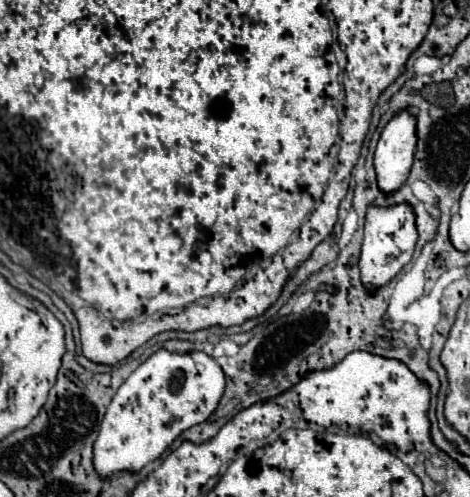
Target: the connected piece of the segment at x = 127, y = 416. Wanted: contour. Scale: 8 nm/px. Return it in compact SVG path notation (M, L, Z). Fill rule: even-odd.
M156 351L120 385L108 405L94 443L94 469L100 479L112 479L120 471L138 473L146 463L156 461L182 431L210 417L222 393L224 373L210 355Z

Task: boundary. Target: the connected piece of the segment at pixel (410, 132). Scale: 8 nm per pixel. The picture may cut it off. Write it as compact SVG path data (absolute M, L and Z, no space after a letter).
M400 111L382 131L374 153L378 189L384 195L398 191L412 167L416 149L416 121L408 111Z

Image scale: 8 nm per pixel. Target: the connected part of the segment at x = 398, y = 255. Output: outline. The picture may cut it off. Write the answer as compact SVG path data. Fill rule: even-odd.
M408 205L394 207L370 207L366 215L364 227L364 243L360 253L360 281L368 287L370 293L388 285L412 259L414 247L418 241L418 233L414 227L414 213Z

